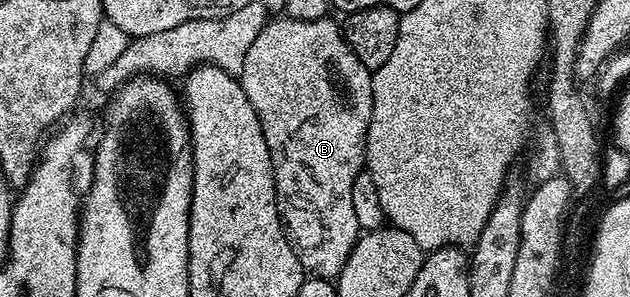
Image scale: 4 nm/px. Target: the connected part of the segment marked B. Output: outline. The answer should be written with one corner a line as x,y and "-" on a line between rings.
276,17
264,26
262,33
258,33
254,45
250,45
250,53
246,53
246,61
242,65
238,78
250,105
254,105
254,113
258,113
258,121
264,130
266,145
270,149
270,161
276,182
276,208
280,210
280,221
284,224
284,234
287,235
289,243
296,250
298,261
304,266
304,270
309,276
335,280
340,270
346,265
346,257
350,257
357,239
362,234
362,229
358,225
358,216
354,213
354,201
350,201
350,192
354,189
354,177
358,177
358,173
365,170
366,167
364,150
370,129
370,113
374,105
372,72
366,65
362,65
362,61
358,61
358,57
354,57
354,49
350,49
350,45
344,39
341,24
335,23
332,17
312,21

